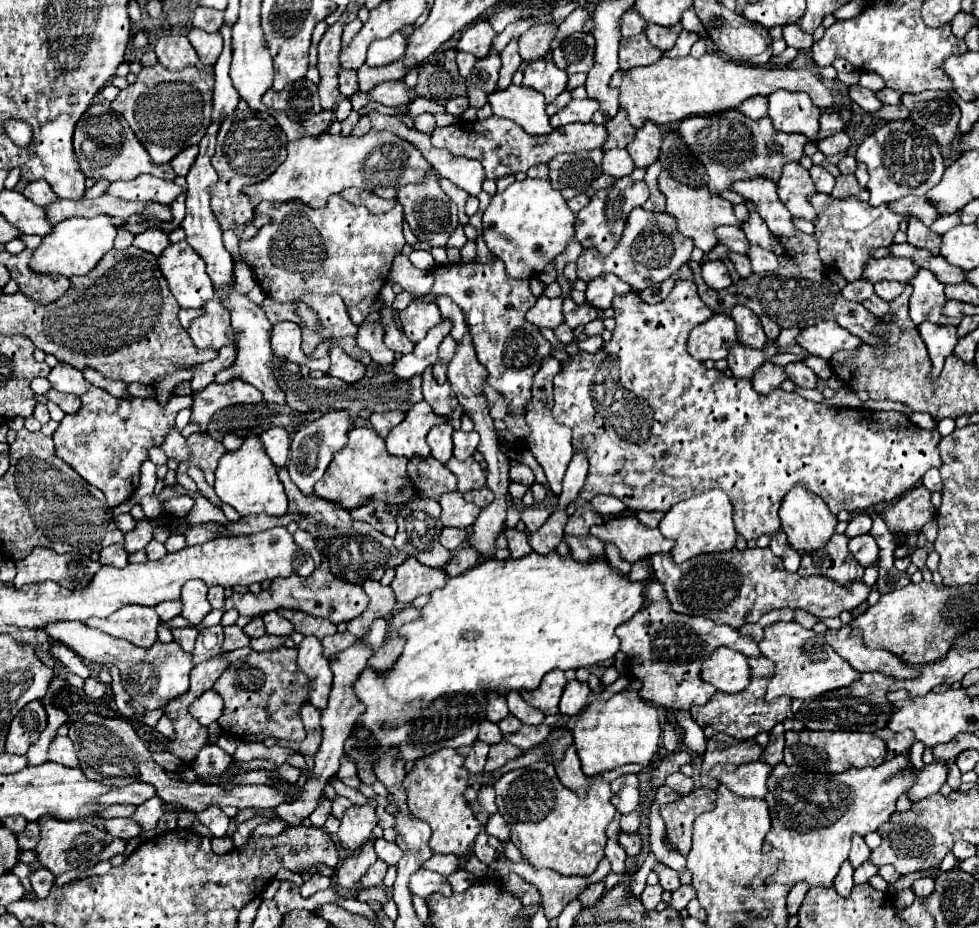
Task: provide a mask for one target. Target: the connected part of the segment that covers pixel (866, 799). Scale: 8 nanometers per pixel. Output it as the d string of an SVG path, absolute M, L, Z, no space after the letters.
M909 750L891 760L885 760L879 766L851 768L841 774L819 774L797 766L785 766L783 762L777 764L769 774L769 786L765 794L765 800L769 804L769 816L773 820L773 828L767 834L767 842L783 852L783 860L777 872L769 878L769 882L795 886L797 882L805 880L809 886L831 886L841 864L849 856L853 834L867 836L869 832L877 832L879 826L885 824L895 812L897 798L905 794L915 784L915 780L915 768L909 762Z

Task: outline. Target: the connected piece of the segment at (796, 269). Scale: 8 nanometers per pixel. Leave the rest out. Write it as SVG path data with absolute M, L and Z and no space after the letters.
M799 230L791 238L773 236L773 254L779 258L779 268L775 272L771 272L771 274L751 274L749 278L741 278L739 282L731 284L723 292L717 292L713 288L709 288L701 278L701 266L697 262L689 260L671 278L643 290L641 298L649 304L657 304L657 302L667 298L667 294L673 290L673 286L679 280L691 280L691 282L697 284L699 298L713 312L717 312L717 308L733 308L733 306L741 304L741 306L751 308L757 316L769 316L781 328L791 328L791 326L807 328L807 326L813 326L821 320L835 320L839 326L843 326L851 334L859 336L865 344L871 344L871 346L883 344L883 338L873 334L873 328L877 326L877 318L871 316L869 310L863 308L863 304L845 300L841 290L835 286L835 282L831 282L829 276L825 274L827 268L817 254L817 242L815 242L813 236L803 234Z

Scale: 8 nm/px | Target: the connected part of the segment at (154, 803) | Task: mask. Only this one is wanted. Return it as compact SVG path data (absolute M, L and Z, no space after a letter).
M153 796L151 800L147 800L147 802L143 802L133 814L131 814L131 820L135 820L137 824L141 824L141 828L145 830L145 832L149 832L149 830L153 830L155 828L155 824L157 824L157 820L161 818L161 814L163 814L163 800L159 798L159 796Z

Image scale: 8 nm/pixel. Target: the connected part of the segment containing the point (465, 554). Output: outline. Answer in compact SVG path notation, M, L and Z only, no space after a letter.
M461 546L461 548L451 556L451 560L447 562L445 574L447 574L447 576L459 576L459 574L467 572L471 566L475 566L477 560L479 560L479 552L471 550L471 546Z

